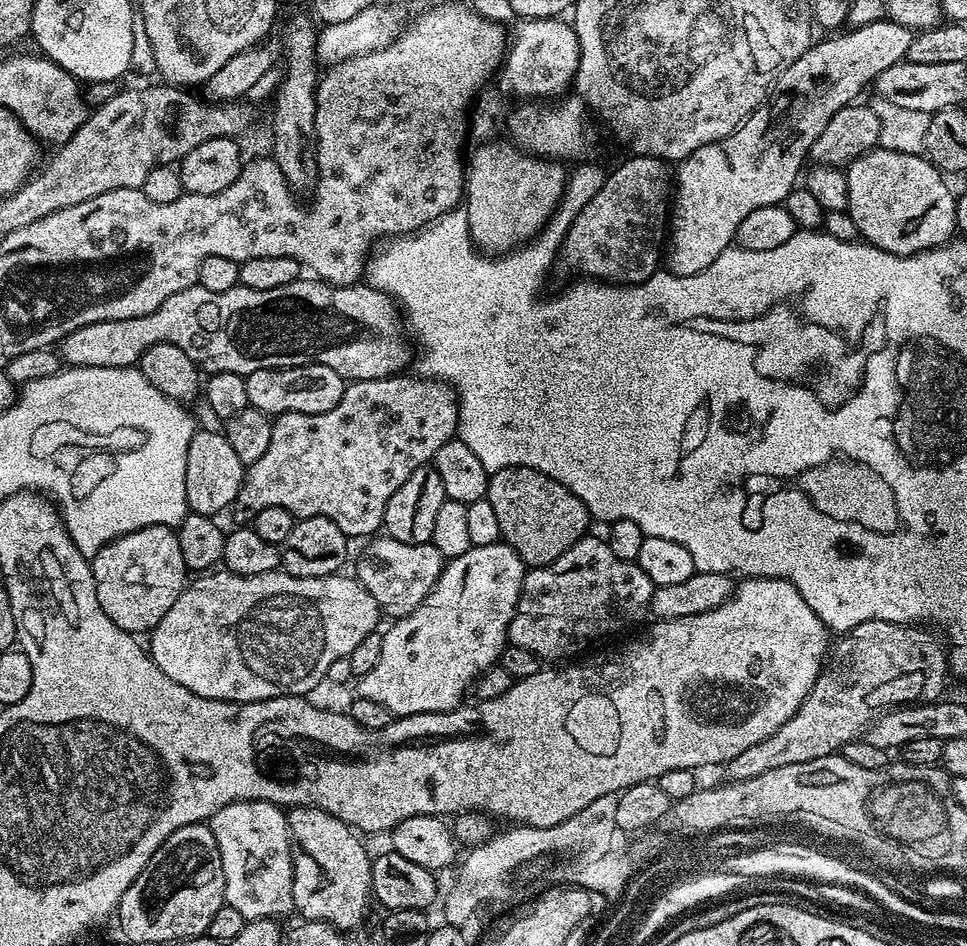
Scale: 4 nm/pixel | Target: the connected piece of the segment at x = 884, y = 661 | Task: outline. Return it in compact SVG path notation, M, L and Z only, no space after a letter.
M885 620L862 622L862 626L854 626L843 633L837 644L835 641L834 651L821 667L820 676L802 706L798 706L796 713L782 722L770 738L754 742L754 746L728 761L727 779L758 778L758 774L766 774L766 770L826 758L839 753L885 710L919 700L935 702L941 699L943 692L940 691L944 688L944 679L949 679L950 669L945 645L941 641L939 644L935 635L935 631L924 626Z

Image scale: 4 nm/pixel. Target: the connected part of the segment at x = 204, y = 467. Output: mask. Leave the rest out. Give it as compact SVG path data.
M201 427L190 438L190 450L186 450L186 502L189 513L216 518L223 508L233 507L245 471L246 465L238 458L238 454L234 454L234 446L230 446L224 432L211 432Z

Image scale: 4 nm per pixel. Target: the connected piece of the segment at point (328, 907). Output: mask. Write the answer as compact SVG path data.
M292 806L287 809L288 833L292 839L292 877L294 878L294 909L301 912L304 920L330 922L341 930L356 930L361 927L368 903L373 903L372 861L368 856L361 837L349 825L342 823L337 816L317 808Z

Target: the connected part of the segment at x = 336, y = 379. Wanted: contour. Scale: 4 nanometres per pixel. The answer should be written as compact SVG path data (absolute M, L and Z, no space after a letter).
M321 364L254 370L244 377L244 382L249 405L264 412L269 418L278 417L284 412L322 414L326 410L334 410L346 387L346 381L339 374L330 370L330 366Z

